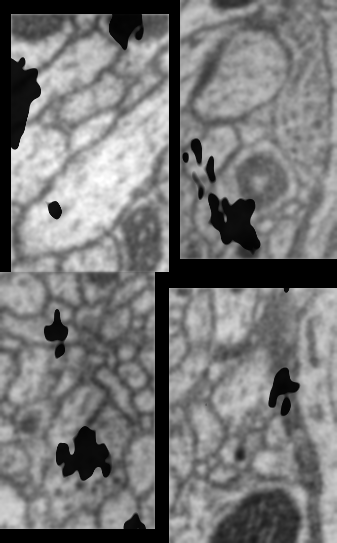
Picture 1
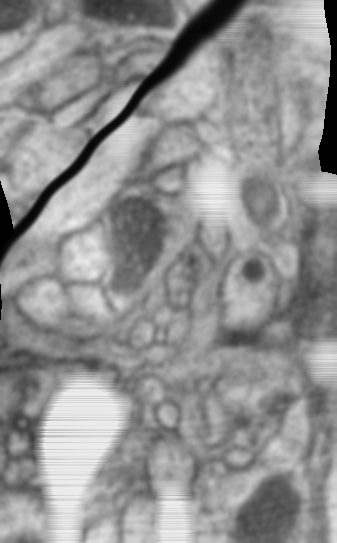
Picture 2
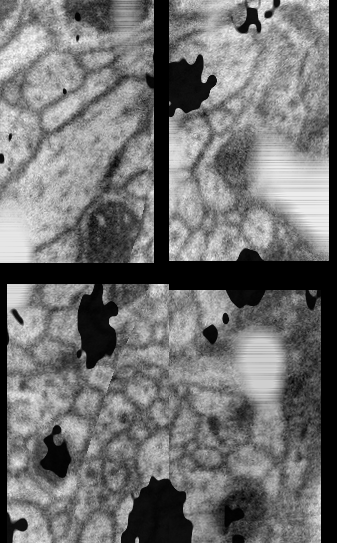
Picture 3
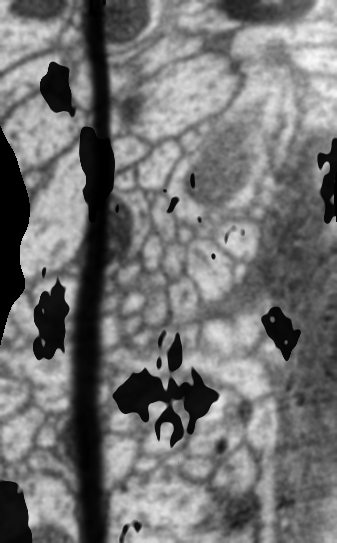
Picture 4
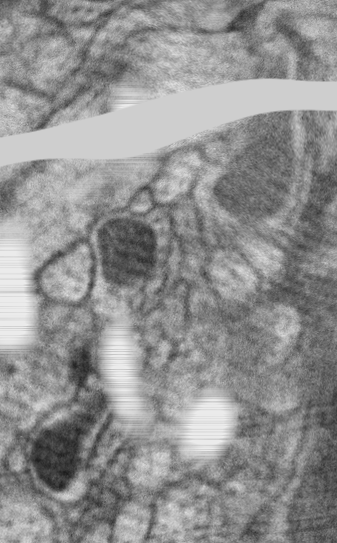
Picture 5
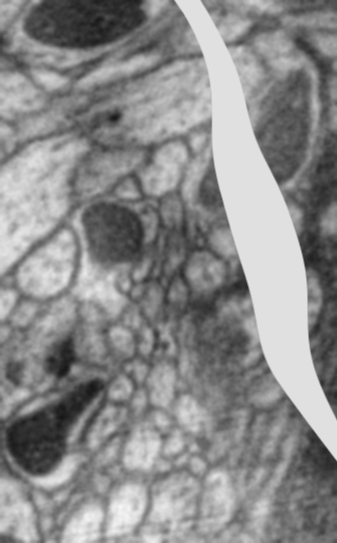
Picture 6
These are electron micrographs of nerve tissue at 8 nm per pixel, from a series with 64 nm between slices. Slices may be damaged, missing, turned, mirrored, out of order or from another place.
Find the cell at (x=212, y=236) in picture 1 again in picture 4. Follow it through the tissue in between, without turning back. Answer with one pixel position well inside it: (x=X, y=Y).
(x=164, y=222)

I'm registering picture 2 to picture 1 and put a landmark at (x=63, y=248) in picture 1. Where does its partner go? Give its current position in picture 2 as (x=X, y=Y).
(x=66, y=230)

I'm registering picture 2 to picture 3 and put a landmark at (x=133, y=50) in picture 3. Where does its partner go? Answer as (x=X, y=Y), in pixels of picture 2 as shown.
(x=151, y=52)

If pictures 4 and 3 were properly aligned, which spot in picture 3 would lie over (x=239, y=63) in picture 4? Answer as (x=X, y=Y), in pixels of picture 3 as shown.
(x=252, y=33)

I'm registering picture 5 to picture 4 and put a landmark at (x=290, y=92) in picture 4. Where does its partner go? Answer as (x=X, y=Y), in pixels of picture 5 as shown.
(x=302, y=67)

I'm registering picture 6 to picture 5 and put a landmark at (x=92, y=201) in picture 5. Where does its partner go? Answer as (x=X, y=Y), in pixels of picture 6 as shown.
(x=74, y=187)

